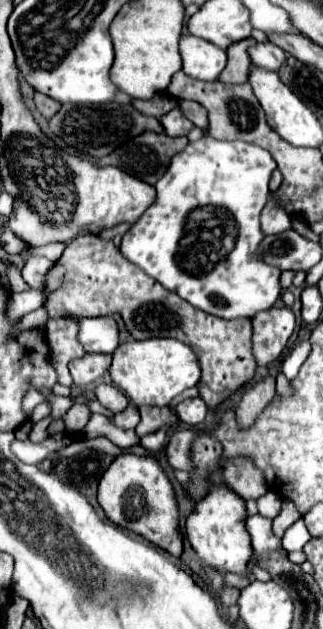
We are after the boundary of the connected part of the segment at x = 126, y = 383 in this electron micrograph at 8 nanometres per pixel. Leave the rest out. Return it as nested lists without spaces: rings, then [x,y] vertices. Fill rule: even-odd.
[[[145,339],[145,341],[127,341],[113,351],[111,379],[123,389],[135,405],[155,405],[167,407],[171,401],[185,389],[199,383],[201,367],[199,359],[185,343],[177,339]]]

